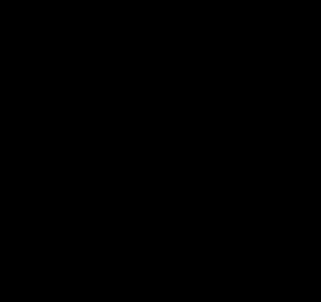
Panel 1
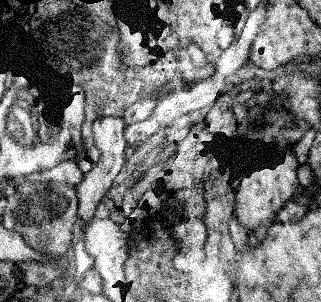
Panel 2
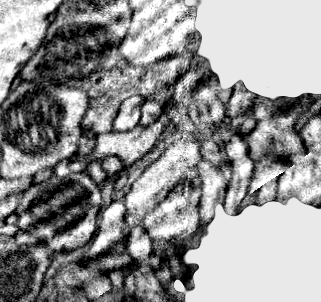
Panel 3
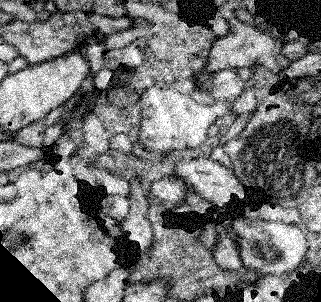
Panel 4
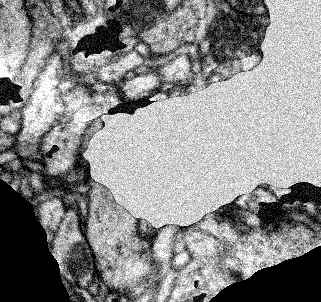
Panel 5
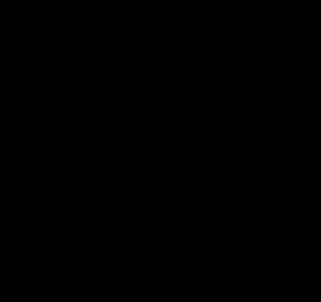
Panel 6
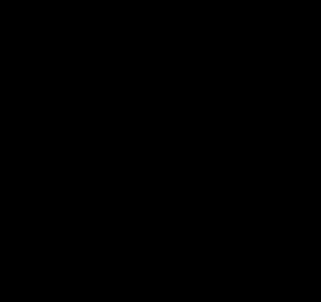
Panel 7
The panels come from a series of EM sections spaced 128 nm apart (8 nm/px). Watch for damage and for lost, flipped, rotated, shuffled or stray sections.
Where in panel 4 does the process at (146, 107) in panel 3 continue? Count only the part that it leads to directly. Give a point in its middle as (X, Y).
(173, 188)

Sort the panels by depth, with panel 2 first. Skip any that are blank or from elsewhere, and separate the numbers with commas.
2, 3, 4, 5

